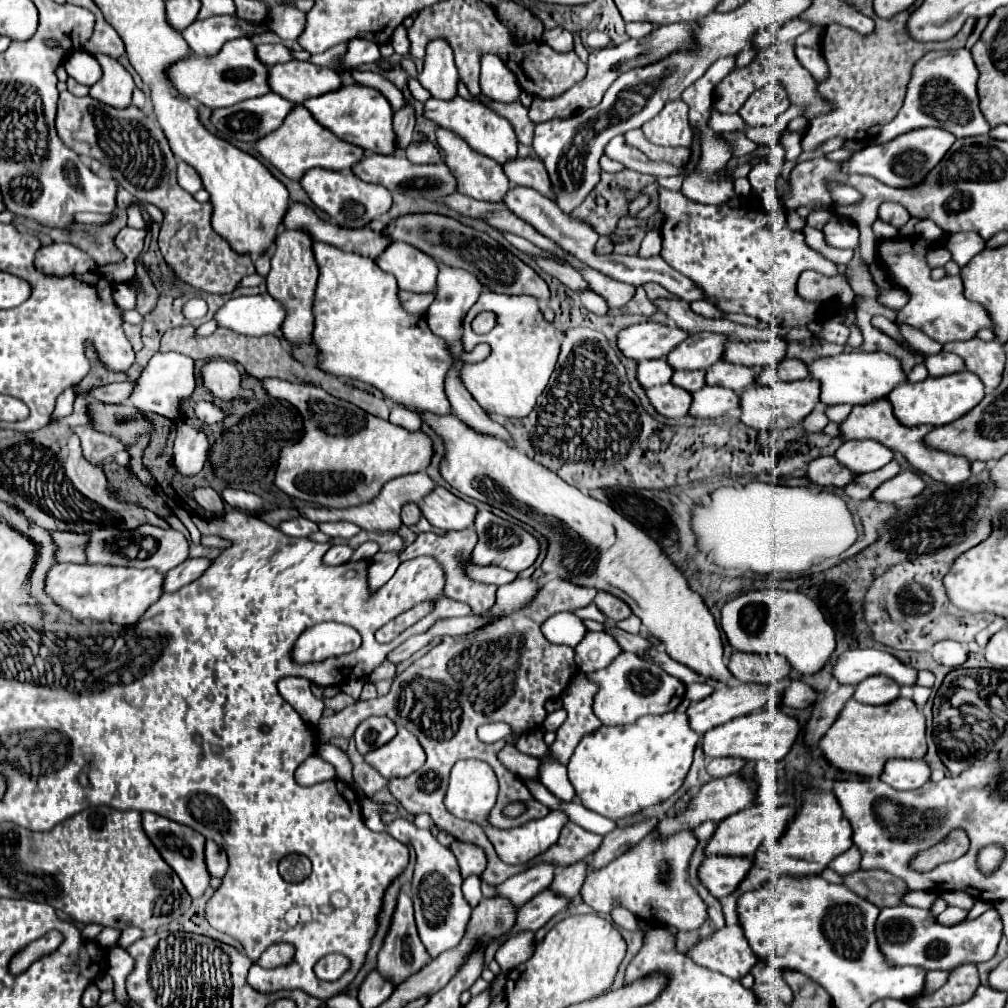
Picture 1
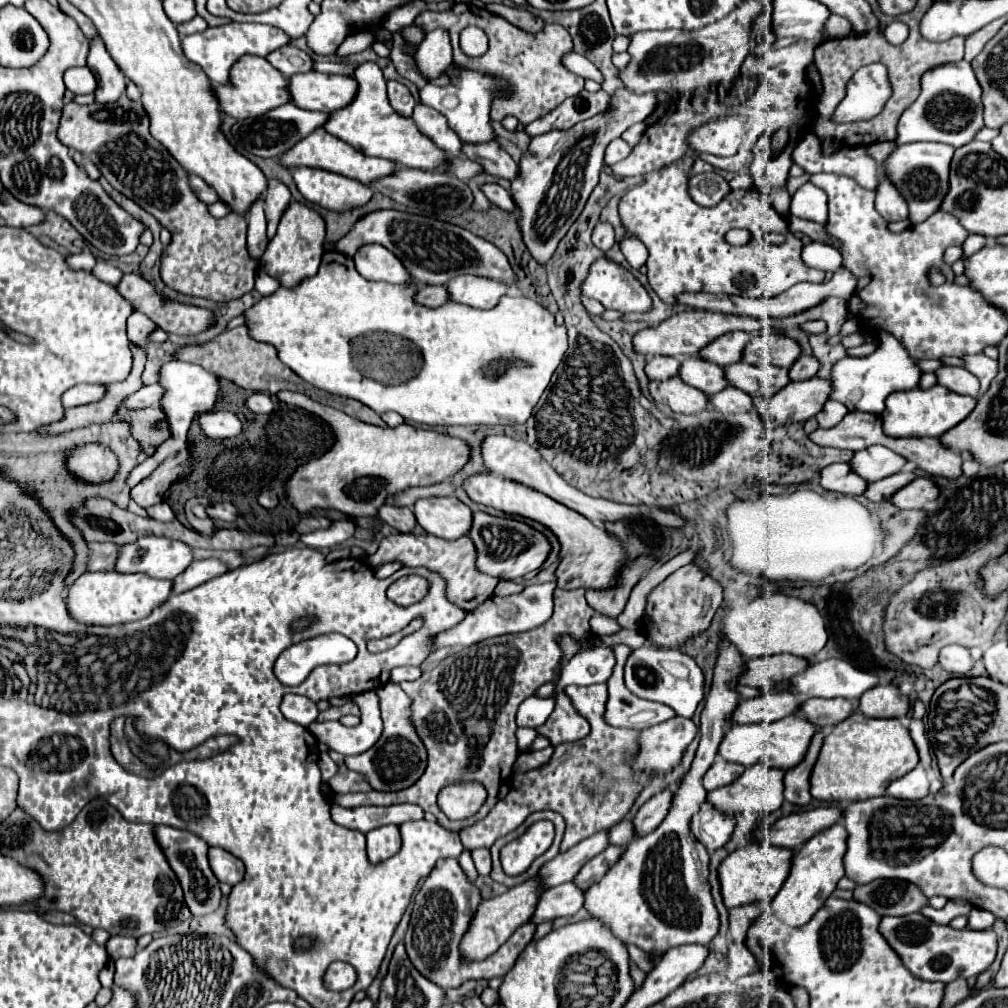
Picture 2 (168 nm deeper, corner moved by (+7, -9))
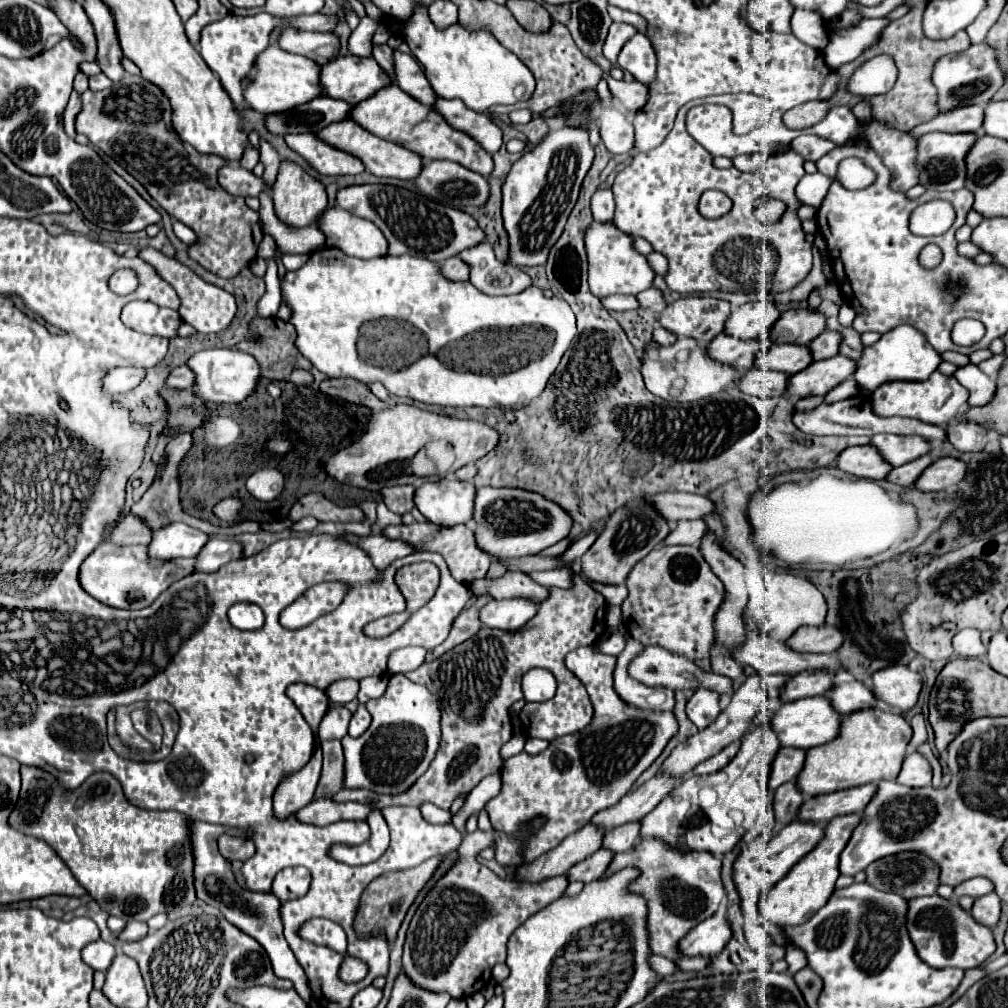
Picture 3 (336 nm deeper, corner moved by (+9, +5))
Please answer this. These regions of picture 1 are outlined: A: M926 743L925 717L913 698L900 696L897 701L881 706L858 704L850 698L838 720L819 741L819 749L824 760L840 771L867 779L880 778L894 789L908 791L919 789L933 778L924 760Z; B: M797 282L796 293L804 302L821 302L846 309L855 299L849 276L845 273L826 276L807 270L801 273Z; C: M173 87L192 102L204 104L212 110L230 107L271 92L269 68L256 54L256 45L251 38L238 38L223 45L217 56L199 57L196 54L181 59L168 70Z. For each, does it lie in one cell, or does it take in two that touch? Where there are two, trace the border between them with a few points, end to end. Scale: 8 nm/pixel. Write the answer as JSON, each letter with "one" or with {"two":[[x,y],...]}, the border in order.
{"A":{"two":[[923,758],[890,758],[884,764],[879,775],[880,777]]},"B":"one","C":"one"}

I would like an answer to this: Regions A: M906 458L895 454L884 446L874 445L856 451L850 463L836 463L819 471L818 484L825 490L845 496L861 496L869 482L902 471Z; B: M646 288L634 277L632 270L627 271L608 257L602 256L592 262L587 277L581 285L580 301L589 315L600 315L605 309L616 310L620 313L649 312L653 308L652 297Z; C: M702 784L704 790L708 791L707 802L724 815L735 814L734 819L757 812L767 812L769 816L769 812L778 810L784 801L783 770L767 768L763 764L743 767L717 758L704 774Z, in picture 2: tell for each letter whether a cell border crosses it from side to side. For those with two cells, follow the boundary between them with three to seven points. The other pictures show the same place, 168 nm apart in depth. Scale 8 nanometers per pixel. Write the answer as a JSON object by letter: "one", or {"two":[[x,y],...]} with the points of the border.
{"A":{"two":[[850,463],[849,466],[868,482]]},"B":{"two":[[581,295],[597,300],[605,308]]},"C":{"two":[[746,767],[729,783],[708,791]]}}

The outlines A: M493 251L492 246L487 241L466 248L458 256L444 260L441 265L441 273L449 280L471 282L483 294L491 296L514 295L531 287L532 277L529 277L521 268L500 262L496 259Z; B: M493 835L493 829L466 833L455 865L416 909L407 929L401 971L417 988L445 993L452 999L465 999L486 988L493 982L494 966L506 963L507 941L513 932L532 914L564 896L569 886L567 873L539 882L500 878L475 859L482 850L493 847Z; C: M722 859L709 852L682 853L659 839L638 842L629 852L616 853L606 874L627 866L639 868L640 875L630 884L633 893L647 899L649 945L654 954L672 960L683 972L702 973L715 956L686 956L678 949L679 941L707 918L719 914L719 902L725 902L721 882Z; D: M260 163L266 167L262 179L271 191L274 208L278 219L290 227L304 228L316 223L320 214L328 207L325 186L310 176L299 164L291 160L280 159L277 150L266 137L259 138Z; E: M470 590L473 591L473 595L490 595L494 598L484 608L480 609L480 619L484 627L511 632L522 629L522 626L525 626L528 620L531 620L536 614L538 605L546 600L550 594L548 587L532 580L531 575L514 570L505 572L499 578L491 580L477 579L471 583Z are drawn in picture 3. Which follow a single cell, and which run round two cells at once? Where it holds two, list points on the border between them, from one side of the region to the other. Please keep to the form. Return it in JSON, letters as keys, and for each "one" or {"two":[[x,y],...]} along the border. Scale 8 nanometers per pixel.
{"A":{"two":[[458,256],[469,266],[468,280]]},"B":"one","C":"one","D":{"two":[[280,159],[275,179],[269,188]]},"E":{"two":[[494,599],[522,597],[538,604]]}}

